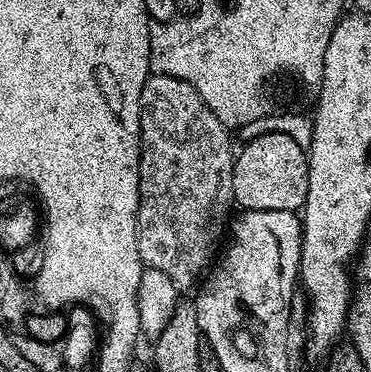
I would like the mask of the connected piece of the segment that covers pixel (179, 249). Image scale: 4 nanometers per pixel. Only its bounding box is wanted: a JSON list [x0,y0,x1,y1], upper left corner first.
[139,73,236,287]

